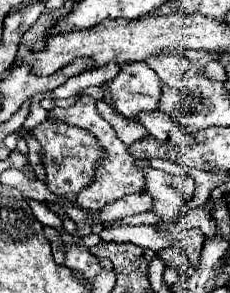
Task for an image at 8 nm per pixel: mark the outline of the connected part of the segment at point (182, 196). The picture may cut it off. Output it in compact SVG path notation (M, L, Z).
M151 166L141 168L145 178L143 192L153 198L151 212L157 214L157 228L175 228L187 210L187 200L193 198L195 180L191 176L171 176Z

